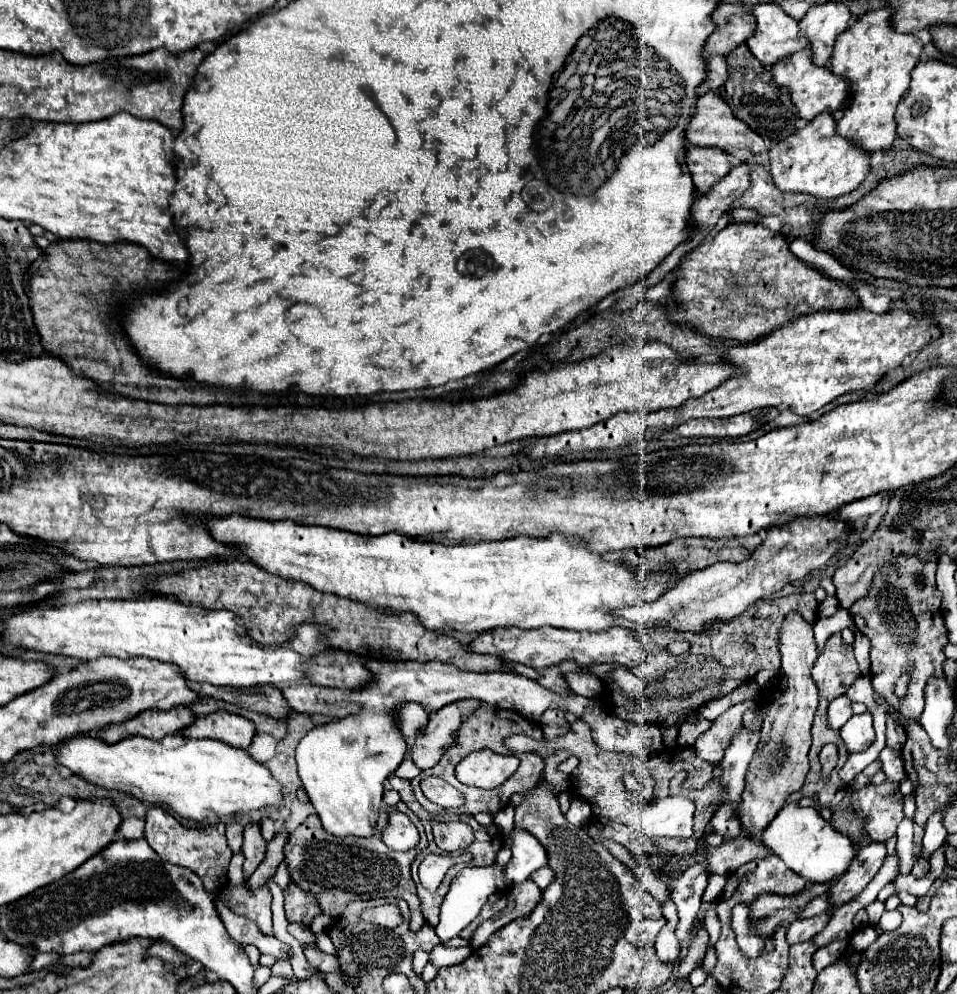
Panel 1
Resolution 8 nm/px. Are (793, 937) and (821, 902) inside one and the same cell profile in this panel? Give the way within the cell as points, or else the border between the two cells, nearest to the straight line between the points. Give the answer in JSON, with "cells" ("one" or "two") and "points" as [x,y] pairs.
{"cells":"two","points":[[800,918],[811,918],[820,915],[821,913],[827,912]]}

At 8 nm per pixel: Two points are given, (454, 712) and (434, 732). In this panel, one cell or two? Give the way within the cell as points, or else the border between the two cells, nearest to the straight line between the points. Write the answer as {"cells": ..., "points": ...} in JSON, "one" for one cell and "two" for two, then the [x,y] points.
{"cells":"one","points":[[435,733]]}

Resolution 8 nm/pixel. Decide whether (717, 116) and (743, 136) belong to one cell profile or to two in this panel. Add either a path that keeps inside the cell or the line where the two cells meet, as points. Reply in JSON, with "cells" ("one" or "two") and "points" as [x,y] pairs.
{"cells":"one","points":[[738,138]]}

